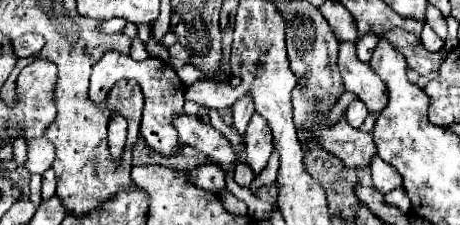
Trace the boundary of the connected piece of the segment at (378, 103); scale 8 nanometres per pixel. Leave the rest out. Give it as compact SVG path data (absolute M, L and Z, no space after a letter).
M340 42L338 68L342 72L346 90L356 94L368 106L370 112L380 114L386 108L386 86L382 84L382 80L378 80L378 76L374 76L370 64L364 64L356 58L356 44Z

